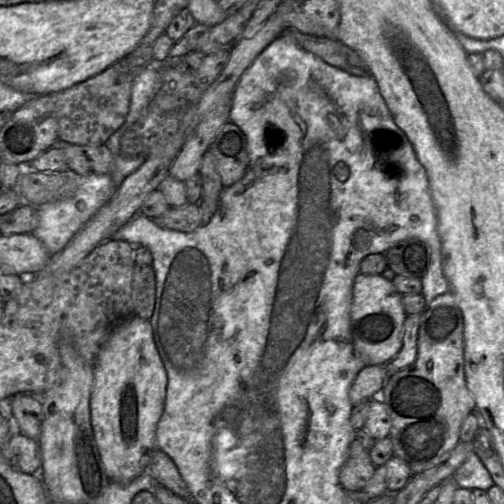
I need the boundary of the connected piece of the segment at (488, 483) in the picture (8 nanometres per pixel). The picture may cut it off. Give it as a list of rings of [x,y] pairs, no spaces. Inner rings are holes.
[[[474,450],[469,453],[451,478],[453,478],[458,488],[469,490],[481,489],[488,491],[494,485],[491,475]]]

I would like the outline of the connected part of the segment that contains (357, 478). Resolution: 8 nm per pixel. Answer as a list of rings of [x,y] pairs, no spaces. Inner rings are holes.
[[[353,439],[348,457],[339,472],[339,483],[344,490],[361,491],[375,470],[376,466],[371,461],[369,452]]]

